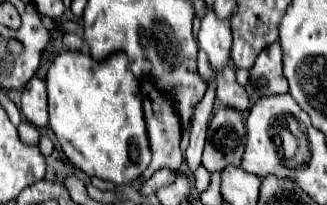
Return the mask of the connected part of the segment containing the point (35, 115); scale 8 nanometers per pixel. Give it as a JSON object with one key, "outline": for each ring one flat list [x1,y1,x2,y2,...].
{"outline":[[32,78,22,94,22,114,36,126,48,126,48,100,46,100,46,86,40,78]]}

